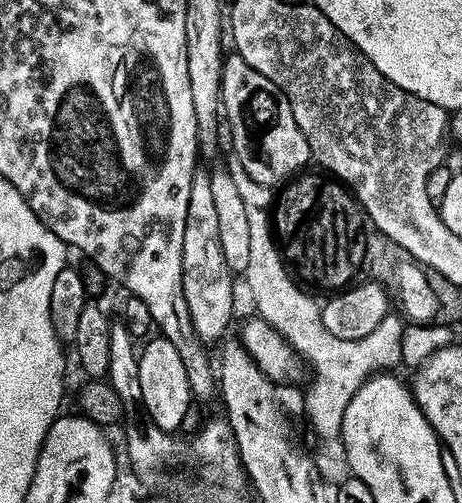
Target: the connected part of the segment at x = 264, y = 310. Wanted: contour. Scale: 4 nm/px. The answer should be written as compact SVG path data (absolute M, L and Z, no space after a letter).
M238 156L230 157L226 170L244 200L248 223L251 226L251 260L248 261L248 269L244 272L244 282L251 286L252 293L256 293L257 314L261 320L276 328L299 356L314 365L315 374L322 378L322 383L314 379L309 384L310 388L306 391L306 415L314 426L314 435L318 438L319 445L322 446L323 461L334 470L338 481L345 480L348 475L348 464L346 446L342 440L346 416L346 412L342 409L342 379L367 380L375 374L395 370L403 364L402 355L394 355L390 363L378 363L378 359L374 359L374 351L362 351L366 343L374 343L374 335L382 331L382 325L386 327L383 322L375 332L361 338L360 341L340 341L338 337L333 337L332 333L324 329L321 306L306 295L308 293L293 279L276 244L272 230L273 190L252 181Z

